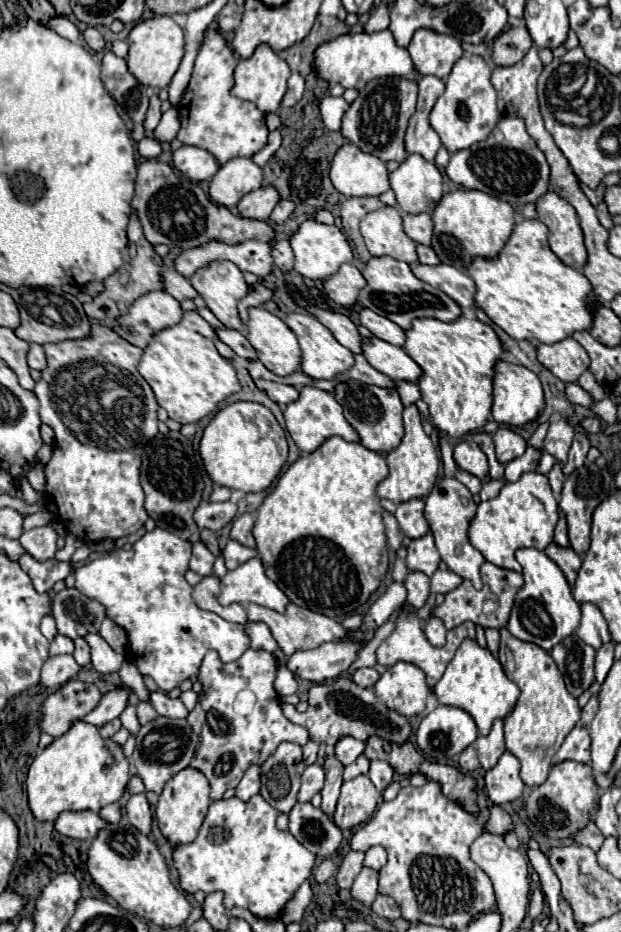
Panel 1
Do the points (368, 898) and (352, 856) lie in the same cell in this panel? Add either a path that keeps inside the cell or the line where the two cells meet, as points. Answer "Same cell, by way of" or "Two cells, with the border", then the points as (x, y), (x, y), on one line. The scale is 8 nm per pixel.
Two cells, with the border (348, 891), (349, 889), (351, 889), (352, 884), (356, 879), (356, 876), (360, 874), (363, 867)

